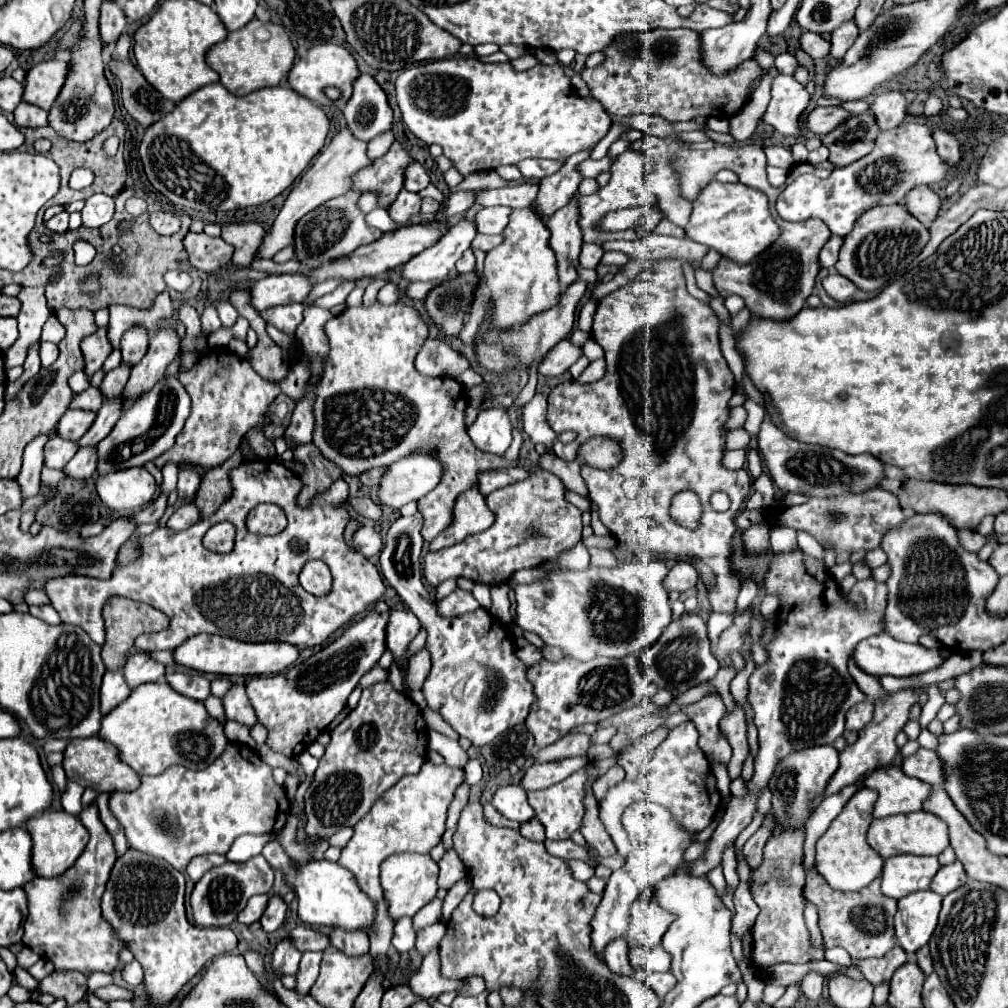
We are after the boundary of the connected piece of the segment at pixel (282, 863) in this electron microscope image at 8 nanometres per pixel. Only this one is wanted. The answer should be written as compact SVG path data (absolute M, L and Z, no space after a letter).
M272 839L262 849L264 859L274 867L288 875L288 881L298 895L298 915L306 925L318 927L338 927L342 931L362 931L366 935L372 933L376 923L376 903L358 887L354 875L342 869L338 863L332 861L312 861L304 867L290 867L290 857L282 851L280 843Z

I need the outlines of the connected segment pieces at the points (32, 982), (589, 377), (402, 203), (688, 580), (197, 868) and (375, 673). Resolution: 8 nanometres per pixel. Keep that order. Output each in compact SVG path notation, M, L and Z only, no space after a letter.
M16 967L16 979L18 979L18 983L20 983L22 987L26 987L28 991L36 991L36 989L38 989L38 981L36 981L30 973L26 973L24 969L20 969L20 967Z
M604 359L592 361L592 363L584 369L584 373L578 377L578 381L580 381L580 383L594 383L594 381L598 381L598 379L604 375L604 371L606 371L606 361L604 361Z
M402 191L398 195L398 199L392 203L392 207L388 209L390 217L394 223L398 223L398 227L408 227L410 219L420 211L420 197L416 193L410 191Z
M676 563L666 579L664 579L664 587L666 591L678 591L678 593L684 593L688 589L692 589L698 581L698 571L690 565L690 563Z
M202 855L202 857L194 857L188 863L186 873L190 875L190 879L194 883L198 883L206 871L210 871L212 867L218 867L220 863L226 863L226 857L224 855Z
M376 665L368 673L363 675L363 677L359 681L359 687L361 688L361 690L363 690L377 682L387 681L387 678L388 671Z

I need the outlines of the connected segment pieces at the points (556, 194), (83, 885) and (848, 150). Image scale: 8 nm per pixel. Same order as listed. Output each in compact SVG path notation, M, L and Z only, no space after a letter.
M580 151L572 155L570 159L566 159L564 167L552 175L556 177L556 183L554 181L540 183L540 191L534 201L534 211L548 217L548 215L554 215L554 211L564 207L566 203L570 203L570 197L574 197L574 193L578 191L578 183L582 181L580 173L576 171L576 165L588 159L588 155L590 151Z
M94 803L84 807L84 811L80 813L80 821L88 829L90 841L76 863L60 877L34 877L32 881L22 885L30 911L24 923L22 941L40 957L52 961L56 969L76 969L84 975L92 971L112 973L112 969L120 963L118 951L124 945L114 937L112 927L102 919L100 897L104 893L110 869L116 861L116 851L108 831L98 819L98 809Z
M870 111L854 115L832 133L828 133L822 143L830 149L828 161L834 167L846 167L862 157L866 157L874 149L874 141L878 137L878 127Z

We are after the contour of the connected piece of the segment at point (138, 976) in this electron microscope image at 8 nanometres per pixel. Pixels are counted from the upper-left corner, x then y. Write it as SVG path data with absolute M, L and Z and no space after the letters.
M130 961L130 963L122 965L120 973L122 973L122 979L124 979L128 985L132 985L132 987L142 983L142 967L140 967L138 961Z

